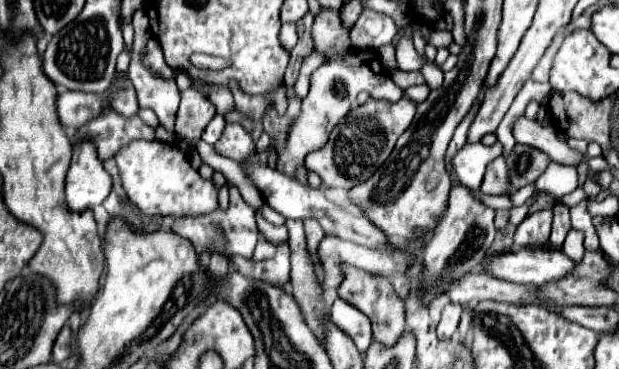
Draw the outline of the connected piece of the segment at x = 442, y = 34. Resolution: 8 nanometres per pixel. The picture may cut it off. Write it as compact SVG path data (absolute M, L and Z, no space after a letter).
M432 30L428 36L429 44L440 48L440 46L448 46L452 42L452 34L446 30Z

